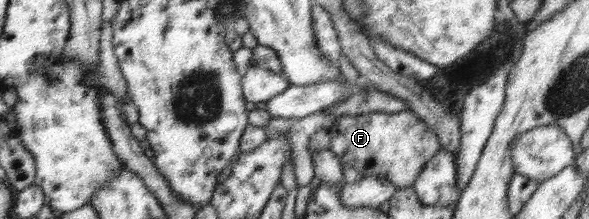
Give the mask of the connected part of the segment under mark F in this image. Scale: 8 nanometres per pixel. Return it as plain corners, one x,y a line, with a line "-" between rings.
409,109
400,112
378,111
358,115
355,118
341,117
330,127
329,134
332,138
328,148
336,154
342,164
346,163
354,167
363,177
374,176
388,180
400,190
412,187
427,161
442,149
435,129
424,123
419,115

